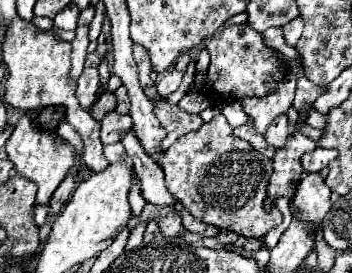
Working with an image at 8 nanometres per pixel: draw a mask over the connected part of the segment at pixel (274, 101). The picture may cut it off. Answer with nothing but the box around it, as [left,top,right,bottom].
[240,74,296,134]

